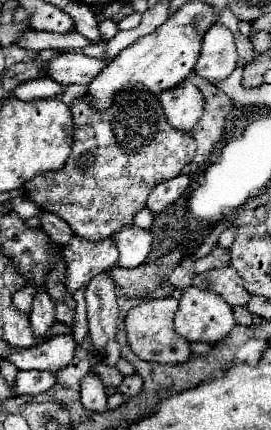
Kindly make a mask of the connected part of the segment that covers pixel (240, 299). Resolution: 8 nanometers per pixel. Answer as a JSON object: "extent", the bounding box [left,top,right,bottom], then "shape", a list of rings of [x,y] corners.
{"extent":[193,266,249,306],"shape":[[[233,266],[207,270],[203,274],[197,274],[193,278],[193,286],[201,288],[201,290],[217,292],[231,306],[245,306],[249,300],[249,292],[245,290],[243,280]]]}

